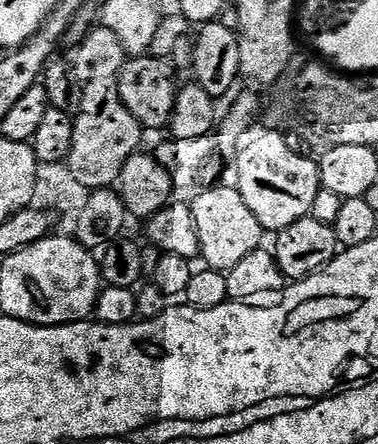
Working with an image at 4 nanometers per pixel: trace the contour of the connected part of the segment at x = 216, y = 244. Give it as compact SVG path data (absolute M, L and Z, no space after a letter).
M234 186L211 187L195 200L190 200L189 206L197 225L201 259L208 268L226 273L237 265L237 261L260 250L262 243L259 242L265 238L263 226L257 217L253 217L249 205L245 205L241 193Z

